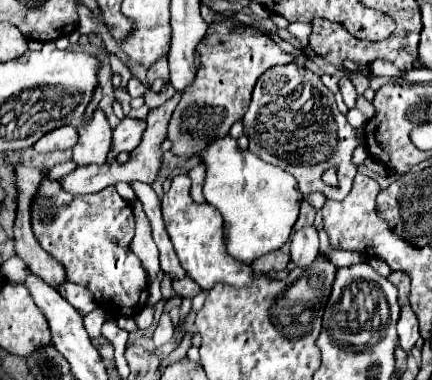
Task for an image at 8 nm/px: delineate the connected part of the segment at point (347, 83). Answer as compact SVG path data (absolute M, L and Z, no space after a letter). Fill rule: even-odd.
M344 77L344 79L340 79L338 85L340 85L340 93L342 93L342 97L344 97L344 103L348 105L348 109L352 109L354 103L356 103L356 97L358 97L352 81L350 81L348 77Z

